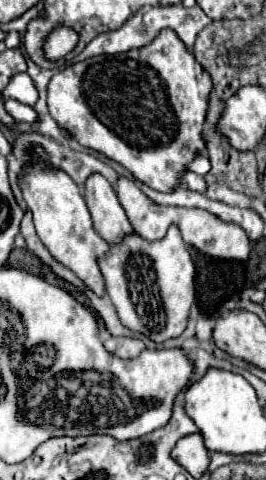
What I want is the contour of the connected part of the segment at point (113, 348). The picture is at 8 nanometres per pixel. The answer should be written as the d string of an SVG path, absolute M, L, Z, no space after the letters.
M109 336L105 338L105 348L109 352L113 352L115 356L119 358L133 358L133 356L139 356L143 350L145 350L145 344L137 338L117 338L117 336Z

